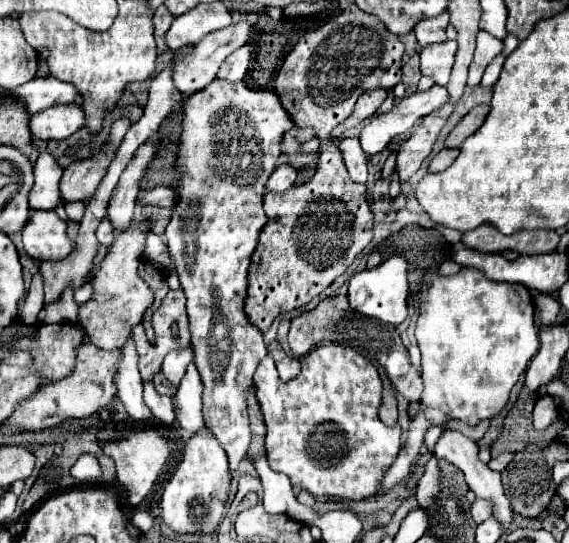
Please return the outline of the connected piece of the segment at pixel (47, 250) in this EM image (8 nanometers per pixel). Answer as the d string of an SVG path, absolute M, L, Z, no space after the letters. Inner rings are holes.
M30 211L30 219L22 229L24 249L34 259L60 261L70 255L72 243L66 235L66 223L54 211Z

